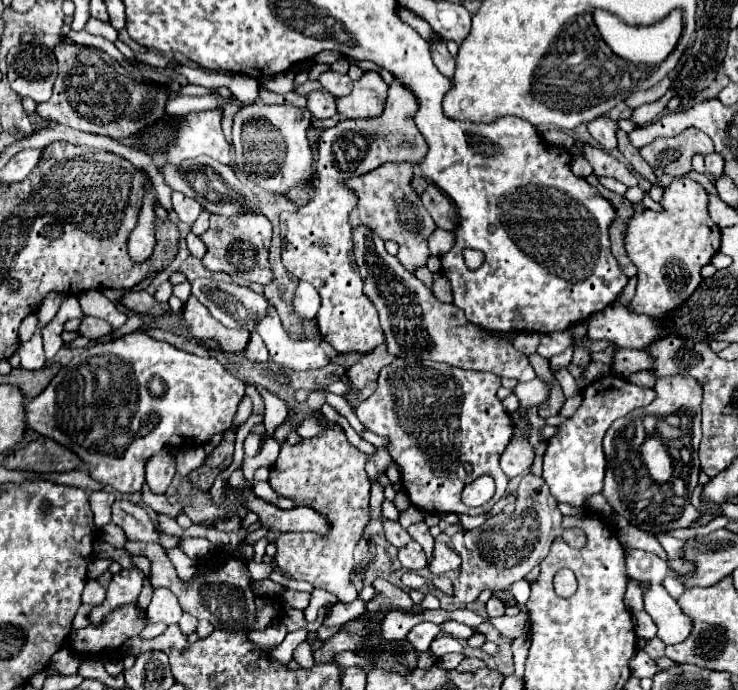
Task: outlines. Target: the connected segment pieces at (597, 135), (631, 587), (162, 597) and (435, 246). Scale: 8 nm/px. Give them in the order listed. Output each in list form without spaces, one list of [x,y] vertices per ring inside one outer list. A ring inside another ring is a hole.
[[[597,118],[593,122],[587,124],[591,136],[603,146],[603,150],[615,150],[617,148],[617,136],[615,136],[615,130],[617,130],[617,122],[615,120],[609,120],[609,118]]]
[[[627,580],[627,594],[625,594],[625,606],[637,614],[639,610],[643,610],[643,594],[639,590],[639,586],[633,580]]]
[[[159,588],[153,592],[153,600],[145,614],[147,614],[147,622],[165,622],[169,626],[181,620],[183,610],[177,602],[177,596],[171,590]]]
[[[437,228],[437,230],[429,236],[427,242],[429,242],[431,256],[443,256],[445,252],[449,252],[449,250],[455,246],[455,234]]]

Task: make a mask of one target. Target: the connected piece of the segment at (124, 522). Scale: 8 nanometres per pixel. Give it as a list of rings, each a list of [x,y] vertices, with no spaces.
[[[117,498],[113,504],[113,518],[111,518],[129,540],[137,540],[137,542],[157,542],[159,540],[159,532],[155,528],[155,522],[149,518],[149,514],[125,500],[125,498]]]

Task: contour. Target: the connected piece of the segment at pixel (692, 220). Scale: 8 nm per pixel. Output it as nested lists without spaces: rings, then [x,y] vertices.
[[[673,178],[659,204],[661,212],[635,212],[627,220],[623,238],[627,256],[637,266],[639,280],[631,308],[649,316],[665,316],[673,308],[679,308],[701,284],[701,268],[711,262],[721,244],[721,230],[707,212],[709,194],[693,178]]]

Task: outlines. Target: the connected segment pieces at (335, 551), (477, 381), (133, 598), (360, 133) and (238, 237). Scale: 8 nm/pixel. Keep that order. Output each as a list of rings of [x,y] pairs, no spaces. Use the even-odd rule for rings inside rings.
[[[313,410],[311,418],[315,418],[321,426],[323,432],[319,436],[313,438],[303,438],[299,444],[291,446],[291,444],[283,444],[279,458],[275,460],[275,464],[269,468],[269,484],[275,492],[279,492],[281,496],[293,500],[297,506],[309,506],[313,508],[317,514],[321,514],[327,522],[329,522],[329,532],[325,536],[315,534],[315,532],[287,532],[283,536],[277,538],[275,546],[277,546],[277,564],[279,568],[283,568],[285,572],[289,572],[295,580],[305,580],[309,584],[313,584],[315,588],[323,588],[331,594],[337,594],[341,602],[353,602],[357,596],[355,586],[349,582],[349,576],[353,572],[353,548],[357,546],[357,542],[361,540],[361,534],[365,530],[365,526],[371,520],[371,510],[369,510],[369,490],[371,490],[371,482],[369,476],[365,472],[365,464],[367,464],[367,454],[363,454],[359,448],[355,448],[343,428],[337,422],[329,422],[321,412]]]
[[[395,358],[391,364],[381,368],[377,390],[357,406],[355,414],[367,426],[367,430],[391,438],[389,454],[393,456],[395,464],[401,470],[403,488],[409,494],[409,500],[417,508],[425,512],[439,512],[439,514],[463,512],[469,516],[481,516],[487,514],[491,506],[505,494],[509,480],[499,466],[499,458],[507,448],[507,444],[511,442],[513,422],[509,414],[503,410],[501,400],[495,394],[499,386],[501,386],[501,378],[491,372],[471,372],[449,364],[435,364],[433,360],[427,360],[427,364],[423,364],[423,360],[411,362],[411,360]],[[465,462],[471,462],[471,470],[465,468]],[[483,474],[489,474],[495,480],[493,498],[489,500],[489,504],[483,506],[475,506],[475,508],[465,506],[461,502],[463,488]]]
[[[123,568],[121,572],[113,574],[111,584],[107,586],[107,596],[105,600],[93,608],[89,612],[89,622],[91,626],[103,624],[103,620],[107,618],[107,614],[123,604],[133,604],[137,602],[137,596],[143,588],[143,580],[145,580],[145,572],[141,568]]]
[[[393,80],[385,112],[375,120],[343,118],[333,128],[323,130],[317,154],[317,190],[311,202],[293,212],[281,214],[281,260],[289,274],[297,280],[311,282],[321,296],[321,307],[316,320],[319,334],[339,354],[359,352],[367,354],[385,342],[375,306],[363,294],[363,278],[353,256],[349,212],[357,204],[357,196],[343,186],[345,180],[361,176],[379,168],[385,162],[421,162],[427,154],[427,142],[413,122],[417,110],[415,96],[399,82]]]
[[[243,212],[239,216],[219,216],[211,214],[209,228],[201,234],[201,240],[207,246],[203,256],[203,264],[209,270],[221,270],[227,274],[239,274],[245,280],[269,284],[273,280],[271,264],[267,258],[269,242],[271,242],[271,222],[265,214],[257,212]]]

